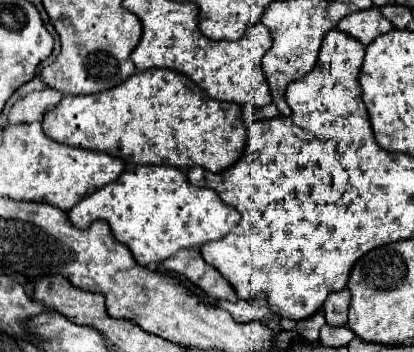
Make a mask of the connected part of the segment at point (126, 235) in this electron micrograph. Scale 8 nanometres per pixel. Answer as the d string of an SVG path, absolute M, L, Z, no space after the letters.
M132 166L130 170L122 172L120 178L112 184L106 184L104 188L80 200L68 212L68 218L76 228L88 228L94 220L100 218L106 220L114 238L130 248L140 266L148 266L172 258L180 248L200 248L210 240L226 236L238 224L240 214L232 206L224 204L214 190L190 184L188 178L174 166Z

